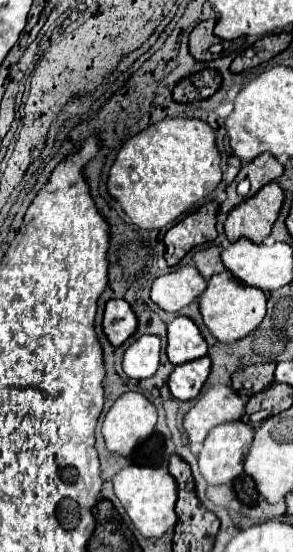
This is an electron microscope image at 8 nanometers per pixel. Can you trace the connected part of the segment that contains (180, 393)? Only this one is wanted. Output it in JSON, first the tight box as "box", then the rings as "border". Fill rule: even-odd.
{"box":[168,357,210,401],"border":[[[200,357],[196,361],[182,363],[182,365],[174,367],[174,371],[170,373],[168,389],[174,399],[180,399],[180,401],[194,399],[200,393],[202,385],[206,383],[208,375],[210,375],[210,359],[208,357]]]}

